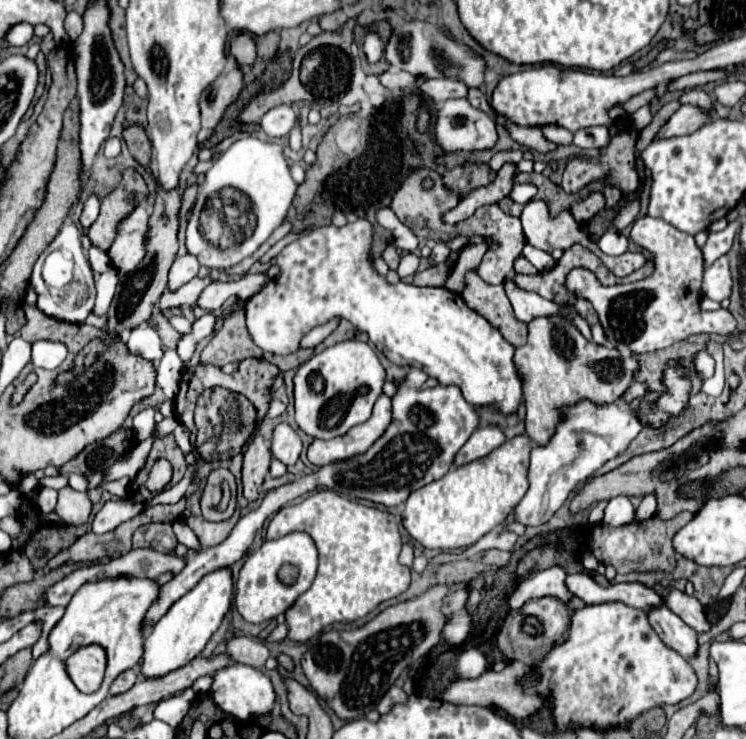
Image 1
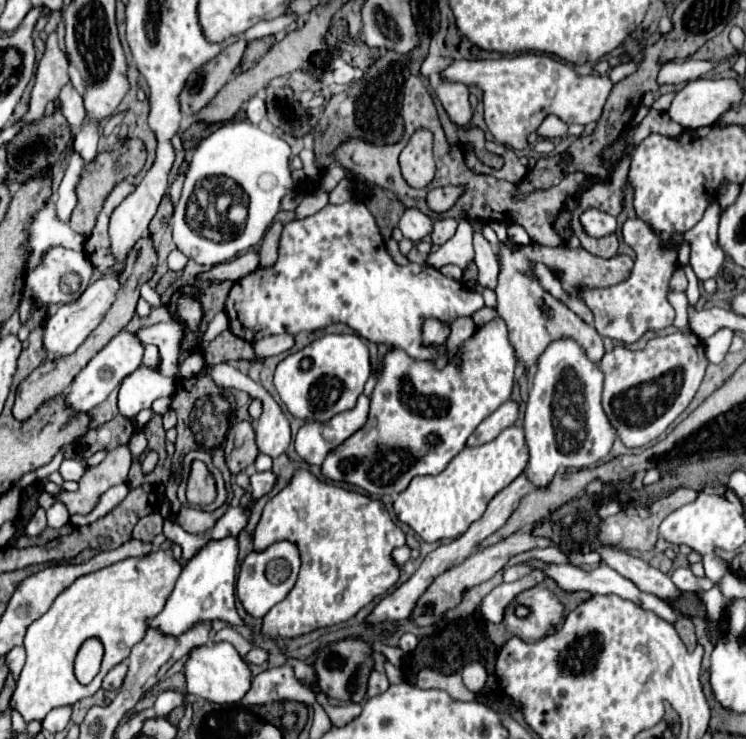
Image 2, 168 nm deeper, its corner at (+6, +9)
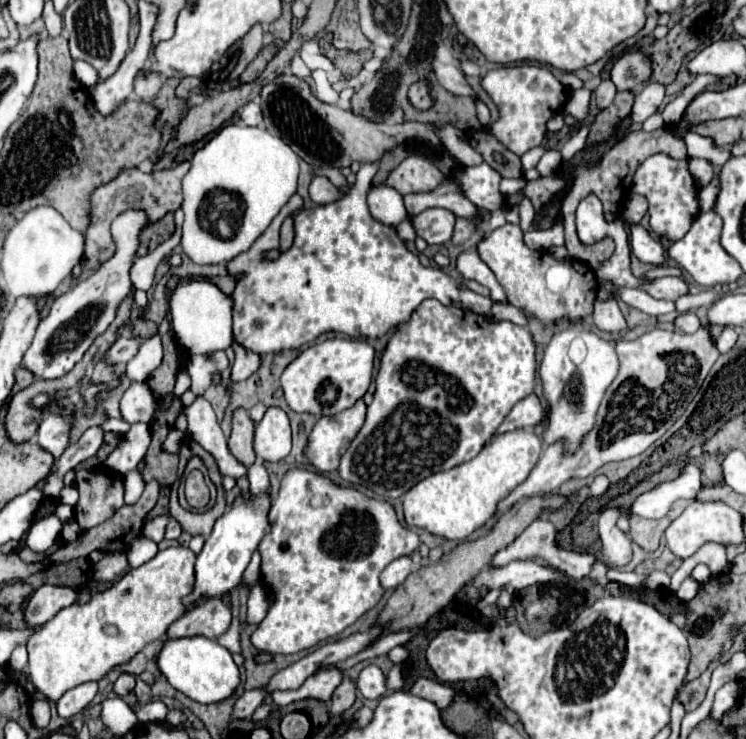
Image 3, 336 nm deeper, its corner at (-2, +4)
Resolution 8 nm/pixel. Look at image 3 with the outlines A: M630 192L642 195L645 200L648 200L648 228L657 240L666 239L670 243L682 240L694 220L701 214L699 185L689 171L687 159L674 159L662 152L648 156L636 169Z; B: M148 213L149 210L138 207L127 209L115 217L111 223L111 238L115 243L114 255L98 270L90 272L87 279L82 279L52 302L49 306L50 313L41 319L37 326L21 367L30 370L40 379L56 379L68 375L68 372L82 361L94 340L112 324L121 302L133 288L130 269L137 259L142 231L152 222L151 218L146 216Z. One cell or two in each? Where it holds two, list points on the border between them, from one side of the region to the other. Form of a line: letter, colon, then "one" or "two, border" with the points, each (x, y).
A: one
B: one

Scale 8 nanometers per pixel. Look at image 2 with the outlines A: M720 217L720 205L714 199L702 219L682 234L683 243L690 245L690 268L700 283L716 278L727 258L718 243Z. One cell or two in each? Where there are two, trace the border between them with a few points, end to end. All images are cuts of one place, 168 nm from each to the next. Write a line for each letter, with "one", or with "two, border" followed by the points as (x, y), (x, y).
A: one

